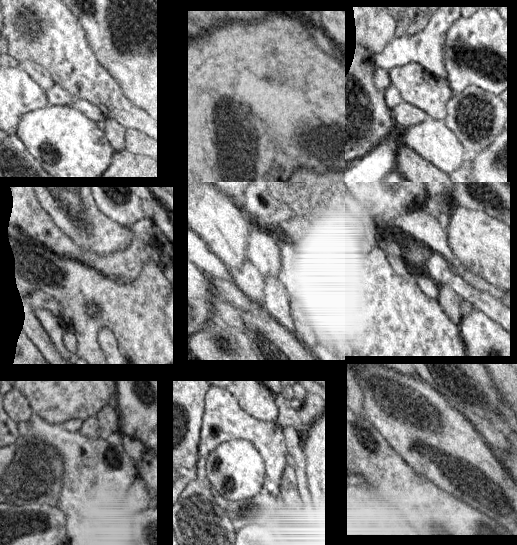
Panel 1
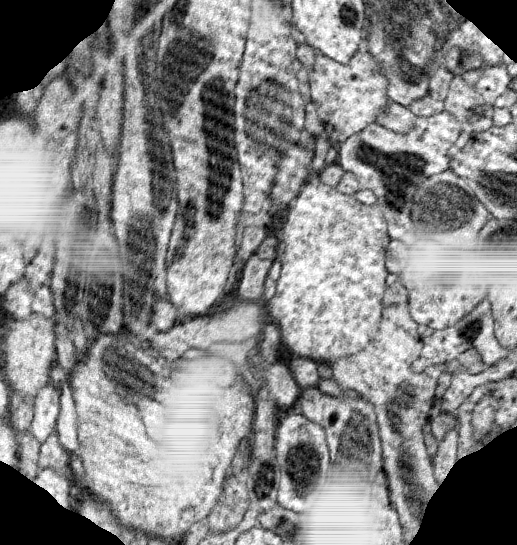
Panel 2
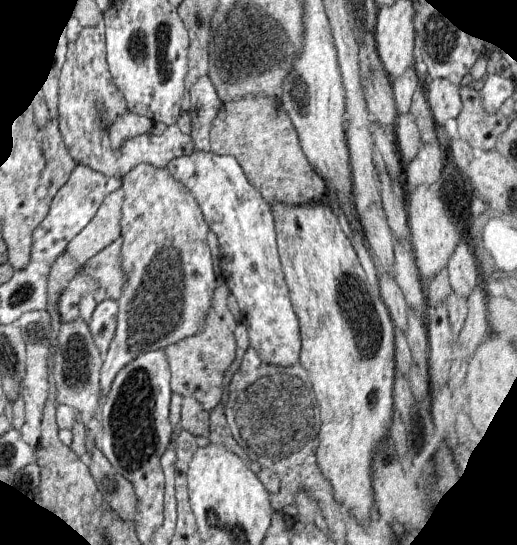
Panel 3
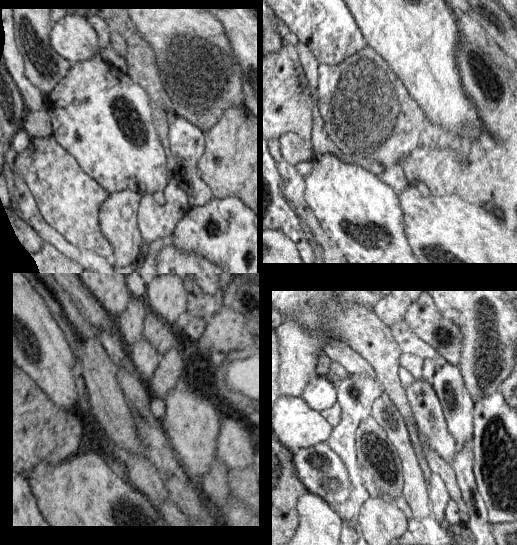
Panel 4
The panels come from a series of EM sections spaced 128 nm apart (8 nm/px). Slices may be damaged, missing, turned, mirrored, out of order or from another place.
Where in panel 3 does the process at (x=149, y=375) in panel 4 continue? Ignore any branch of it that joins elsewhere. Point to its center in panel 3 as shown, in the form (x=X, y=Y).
(x=407, y=140)

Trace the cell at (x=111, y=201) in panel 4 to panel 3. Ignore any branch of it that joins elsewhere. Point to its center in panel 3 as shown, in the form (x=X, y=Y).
(x=129, y=126)

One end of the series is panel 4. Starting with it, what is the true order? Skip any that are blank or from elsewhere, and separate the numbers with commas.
4, 3, 2, 1

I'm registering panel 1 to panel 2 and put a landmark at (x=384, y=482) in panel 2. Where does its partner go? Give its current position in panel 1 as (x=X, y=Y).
(x=38, y=232)

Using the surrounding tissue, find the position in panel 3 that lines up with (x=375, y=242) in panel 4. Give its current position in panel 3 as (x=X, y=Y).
(x=227, y=536)

